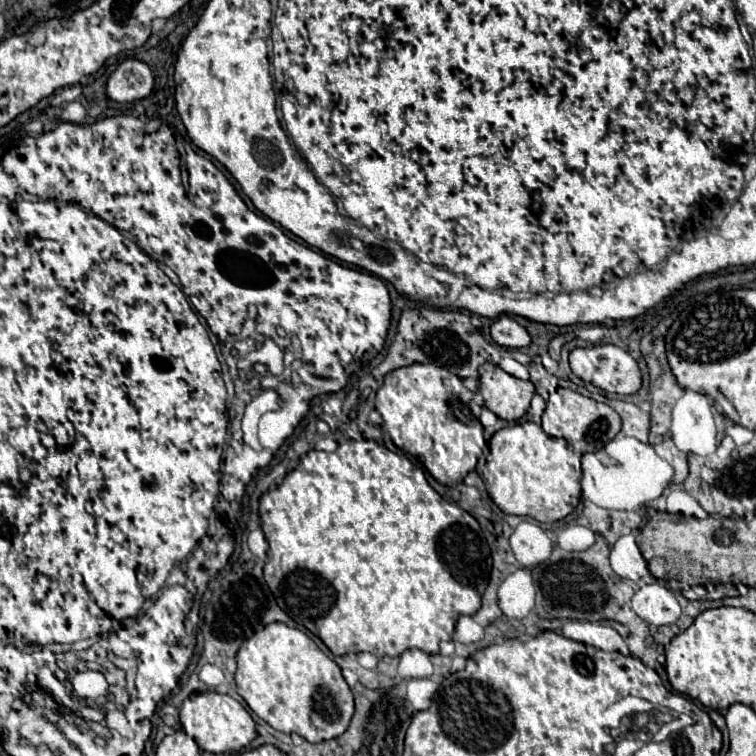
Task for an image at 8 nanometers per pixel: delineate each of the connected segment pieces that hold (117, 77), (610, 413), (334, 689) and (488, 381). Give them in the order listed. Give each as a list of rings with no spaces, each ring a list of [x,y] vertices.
[[[127,59],[107,81],[107,95],[113,101],[127,103],[147,97],[153,91],[153,71],[145,61]]]
[[[557,387],[557,391],[551,393],[543,413],[543,431],[553,439],[565,439],[575,453],[583,455],[603,449],[621,431],[621,419],[609,405],[597,403],[571,389]]]
[[[271,623],[241,645],[241,649],[237,651],[235,683],[237,693],[245,699],[255,715],[267,721],[273,729],[283,733],[297,733],[309,743],[339,737],[347,731],[353,719],[353,693],[341,675],[341,667],[329,655],[325,655],[307,633],[287,627],[285,623]]]
[[[483,363],[479,367],[479,391],[485,407],[507,421],[521,419],[535,395],[531,381],[521,381],[493,363]]]

